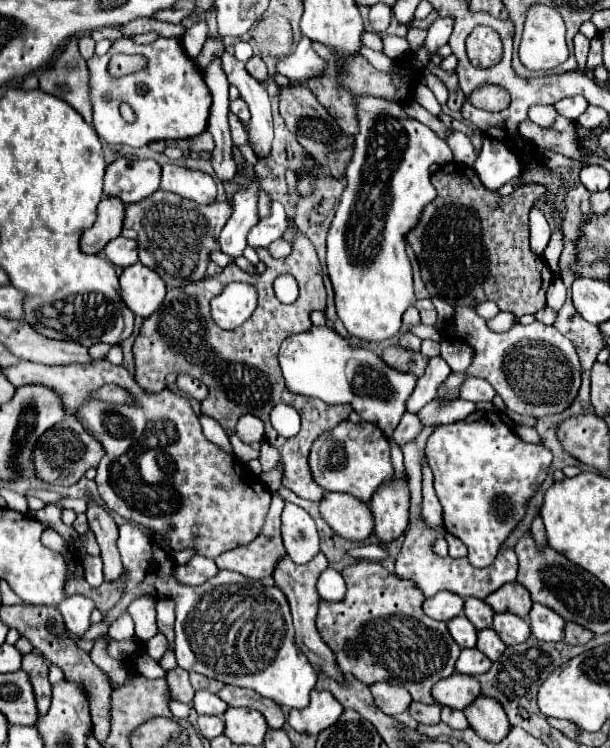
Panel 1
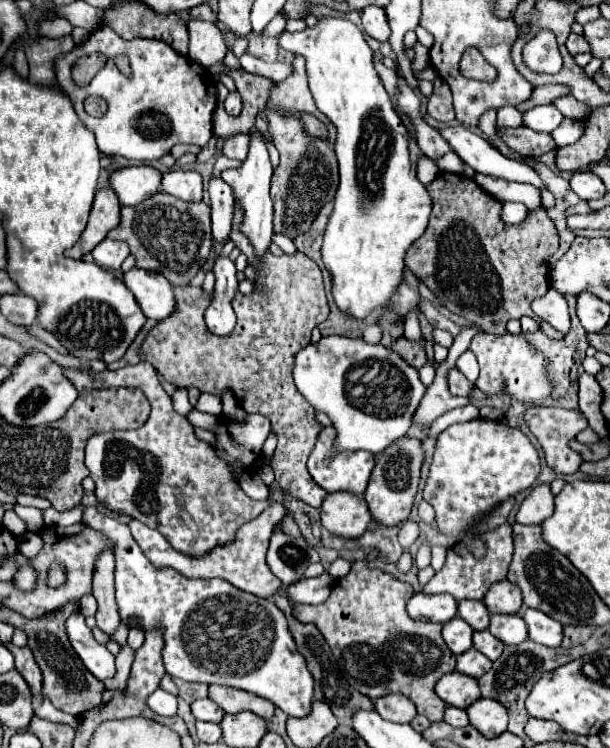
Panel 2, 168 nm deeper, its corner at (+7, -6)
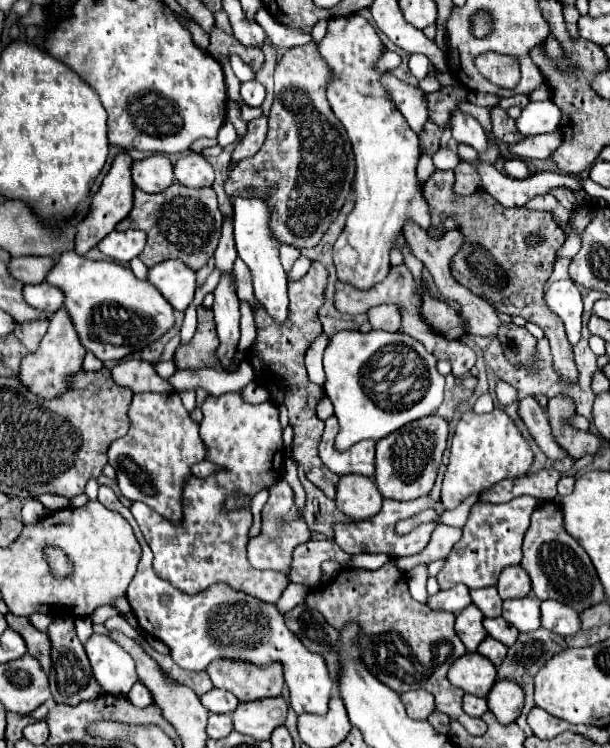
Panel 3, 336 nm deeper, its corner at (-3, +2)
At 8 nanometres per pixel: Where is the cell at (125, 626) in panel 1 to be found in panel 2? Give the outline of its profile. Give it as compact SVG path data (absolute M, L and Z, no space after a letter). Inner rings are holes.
M155 690L149 698L147 698L147 706L161 716L173 716L177 714L177 698L165 690Z

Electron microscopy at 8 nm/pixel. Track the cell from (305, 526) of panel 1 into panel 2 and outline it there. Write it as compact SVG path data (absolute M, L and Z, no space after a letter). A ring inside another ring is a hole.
M273 532L267 566L285 586L299 582L305 568L313 562L321 562L321 558L315 550L309 550L303 538L289 538L283 532Z

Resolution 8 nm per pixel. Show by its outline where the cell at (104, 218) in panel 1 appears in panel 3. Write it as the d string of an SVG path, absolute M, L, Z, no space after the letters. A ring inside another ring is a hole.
M127 152L119 154L113 164L109 174L103 178L101 188L97 190L97 194L91 200L89 212L87 216L77 224L77 234L75 234L75 252L77 254L85 254L89 252L93 246L97 246L113 228L117 222L121 222L133 208L133 182L131 182L131 156Z

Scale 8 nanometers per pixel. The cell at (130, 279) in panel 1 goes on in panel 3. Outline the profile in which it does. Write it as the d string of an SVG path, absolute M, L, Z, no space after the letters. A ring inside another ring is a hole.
M179 260L159 262L147 272L147 280L163 294L163 298L179 312L185 312L193 302L197 288L195 272Z

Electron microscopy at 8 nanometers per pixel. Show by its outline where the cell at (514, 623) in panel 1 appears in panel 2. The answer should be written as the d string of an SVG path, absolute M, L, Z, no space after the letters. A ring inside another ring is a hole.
M493 614L489 632L503 644L521 644L527 638L527 624L519 614Z

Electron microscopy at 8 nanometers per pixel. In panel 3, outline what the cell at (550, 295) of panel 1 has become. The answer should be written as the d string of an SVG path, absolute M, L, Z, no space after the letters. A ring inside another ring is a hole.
M559 280L547 286L545 302L553 314L557 314L567 330L567 338L571 346L579 342L581 336L581 314L583 314L583 300L579 288L571 280Z

